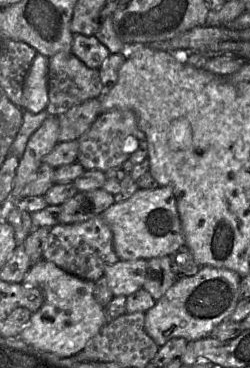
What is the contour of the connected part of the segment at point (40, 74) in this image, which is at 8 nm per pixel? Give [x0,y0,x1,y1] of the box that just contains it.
[23,53,49,113]

